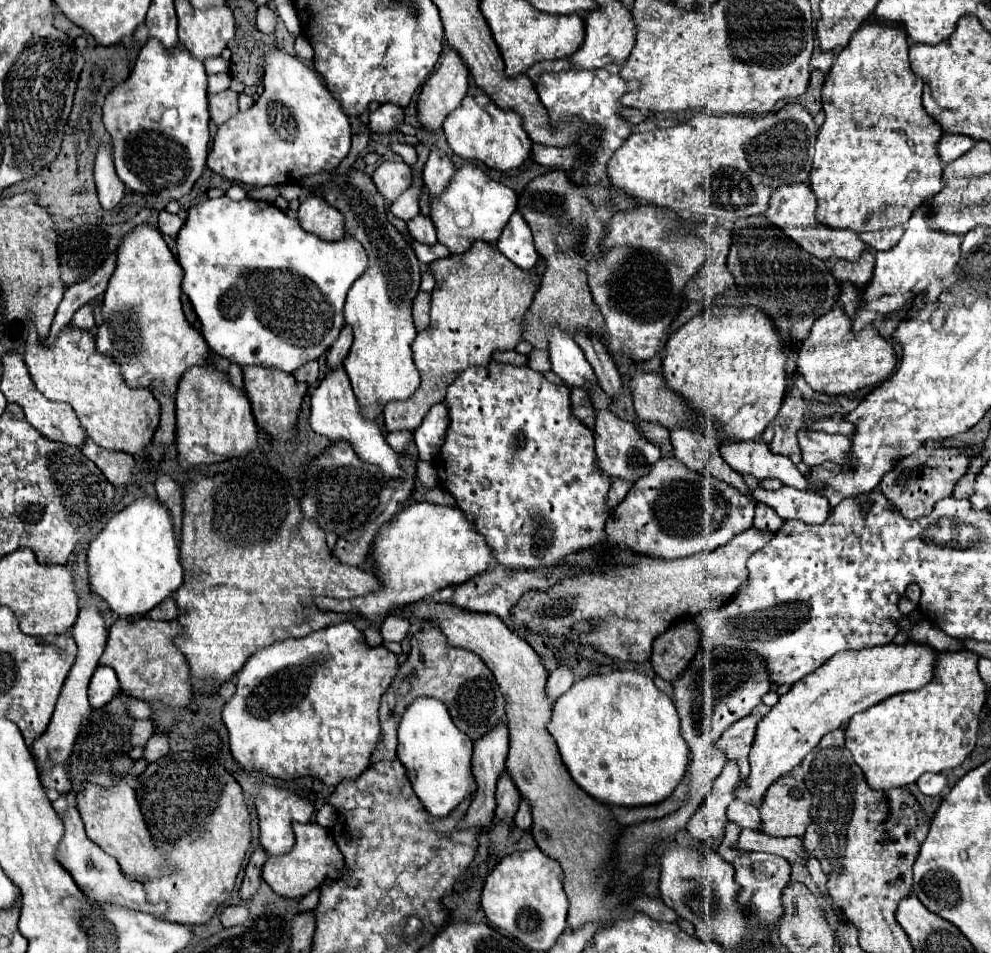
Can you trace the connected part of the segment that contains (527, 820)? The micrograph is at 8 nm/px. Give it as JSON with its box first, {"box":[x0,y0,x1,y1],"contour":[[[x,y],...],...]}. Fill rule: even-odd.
{"box":[515,800,531,832],"contour":[[[521,800],[521,806],[515,814],[515,826],[521,830],[521,832],[527,832],[531,828],[531,812],[529,812],[529,804],[525,800]]]}

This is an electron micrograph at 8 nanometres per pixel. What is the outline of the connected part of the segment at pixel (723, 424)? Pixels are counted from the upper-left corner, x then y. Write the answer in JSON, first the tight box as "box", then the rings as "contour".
{"box":[661,306,785,442],"contour":[[[713,306],[709,308],[707,312],[703,314],[697,314],[693,316],[687,324],[683,324],[677,332],[673,332],[667,340],[667,356],[661,364],[663,368],[663,376],[665,376],[665,382],[671,390],[675,390],[677,394],[681,394],[683,398],[687,398],[691,402],[691,406],[695,406],[695,410],[701,414],[701,422],[705,424],[705,430],[703,434],[707,436],[715,436],[719,438],[719,442],[737,442],[737,440],[755,440],[763,434],[763,430],[767,428],[767,424],[777,416],[781,404],[783,404],[783,398],[785,398],[785,350],[781,346],[781,334],[777,334],[777,330],[773,330],[773,322],[771,319],[763,314],[763,310],[755,308],[755,306],[743,306],[743,308],[735,308],[735,306]]]}

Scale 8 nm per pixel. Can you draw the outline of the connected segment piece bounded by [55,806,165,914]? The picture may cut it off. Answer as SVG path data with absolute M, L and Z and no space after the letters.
M69 806L63 814L61 814L61 822L65 826L65 834L57 846L55 858L65 866L65 870L71 874L71 878L77 882L77 886L83 890L85 896L89 896L91 900L99 900L99 902L113 902L131 910L141 910L141 912L153 912L153 914L163 914L165 912L165 904L157 904L151 906L145 900L145 892L143 892L143 884L131 878L125 878L121 874L121 868L117 866L117 860L109 854L105 854L95 842L91 842L83 830L83 822L81 816L77 812L75 806Z

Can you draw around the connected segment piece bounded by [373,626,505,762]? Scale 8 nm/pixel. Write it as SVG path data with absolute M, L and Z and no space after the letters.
M425 626L421 632L413 634L409 658L399 668L395 680L383 694L381 710L379 710L383 736L381 736L381 744L373 752L373 762L391 760L397 756L395 754L397 722L399 722L401 714L405 712L405 708L409 706L409 702L415 700L417 696L431 696L431 698L441 700L447 706L455 726L461 732L465 732L471 740L481 738L495 724L505 720L503 694L499 692L499 684L497 684L493 672L485 666L485 662L471 650L449 646L445 634L439 628Z

